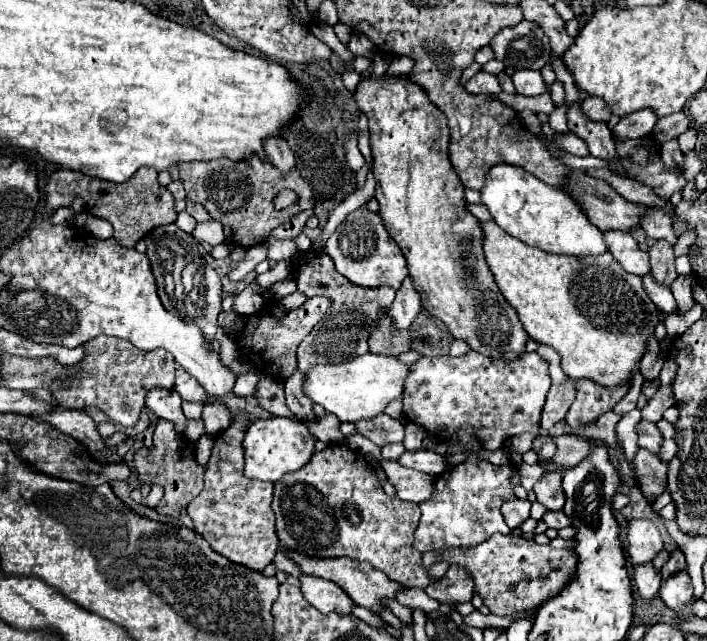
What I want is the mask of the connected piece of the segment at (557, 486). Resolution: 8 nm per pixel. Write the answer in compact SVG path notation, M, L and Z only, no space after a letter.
M545 472L541 480L535 484L535 494L547 510L561 510L565 504L561 472Z

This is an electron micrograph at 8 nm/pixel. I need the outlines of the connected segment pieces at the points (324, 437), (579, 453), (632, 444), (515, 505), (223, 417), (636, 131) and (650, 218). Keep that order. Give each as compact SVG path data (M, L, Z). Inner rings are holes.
M327 414L325 418L319 418L319 420L315 420L315 422L305 422L305 424L309 426L311 434L313 434L317 440L325 442L325 444L341 444L341 442L345 440L345 436L343 436L341 430L339 430L341 422L339 422L337 416L333 416L333 414Z
M563 434L555 442L557 442L557 454L553 456L547 470L569 468L571 464L575 466L587 454L587 440L581 440L581 438L573 436L573 434Z
M631 410L631 412L623 414L623 418L615 426L617 438L623 446L623 452L625 452L625 458L629 464L631 464L631 456L637 452L637 428L635 426L639 424L639 420L641 420L639 410Z
M513 500L513 502L505 502L501 506L503 518L507 522L509 528L519 528L523 524L523 520L529 518L529 508L531 502L529 500Z
M219 400L209 402L203 406L203 422L205 422L205 434L217 436L231 424L231 412Z
M645 108L645 112L633 112L633 116L623 116L617 126L613 128L613 134L621 140L625 138L641 138L645 134L651 134L655 124L657 124L657 116L653 116L653 112L649 112L649 108Z
M649 208L649 214L643 218L641 228L649 238L655 238L655 240L665 238L669 242L677 242L677 236L671 226L671 218L659 208Z

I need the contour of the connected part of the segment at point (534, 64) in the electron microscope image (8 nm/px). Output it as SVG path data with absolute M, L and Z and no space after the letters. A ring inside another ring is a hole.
M521 20L515 26L503 28L493 40L491 48L495 58L507 68L541 70L549 62L549 38L541 32L537 22Z

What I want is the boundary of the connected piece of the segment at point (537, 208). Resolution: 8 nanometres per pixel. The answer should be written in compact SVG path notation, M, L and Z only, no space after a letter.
M497 164L491 168L487 172L487 182L481 190L481 198L489 208L493 220L505 232L529 246L537 246L549 254L565 254L577 258L601 256L609 250L605 248L603 232L595 224L589 224L589 218L585 212L581 212L581 204L577 204L571 196L565 196L563 190L547 186L519 166Z

